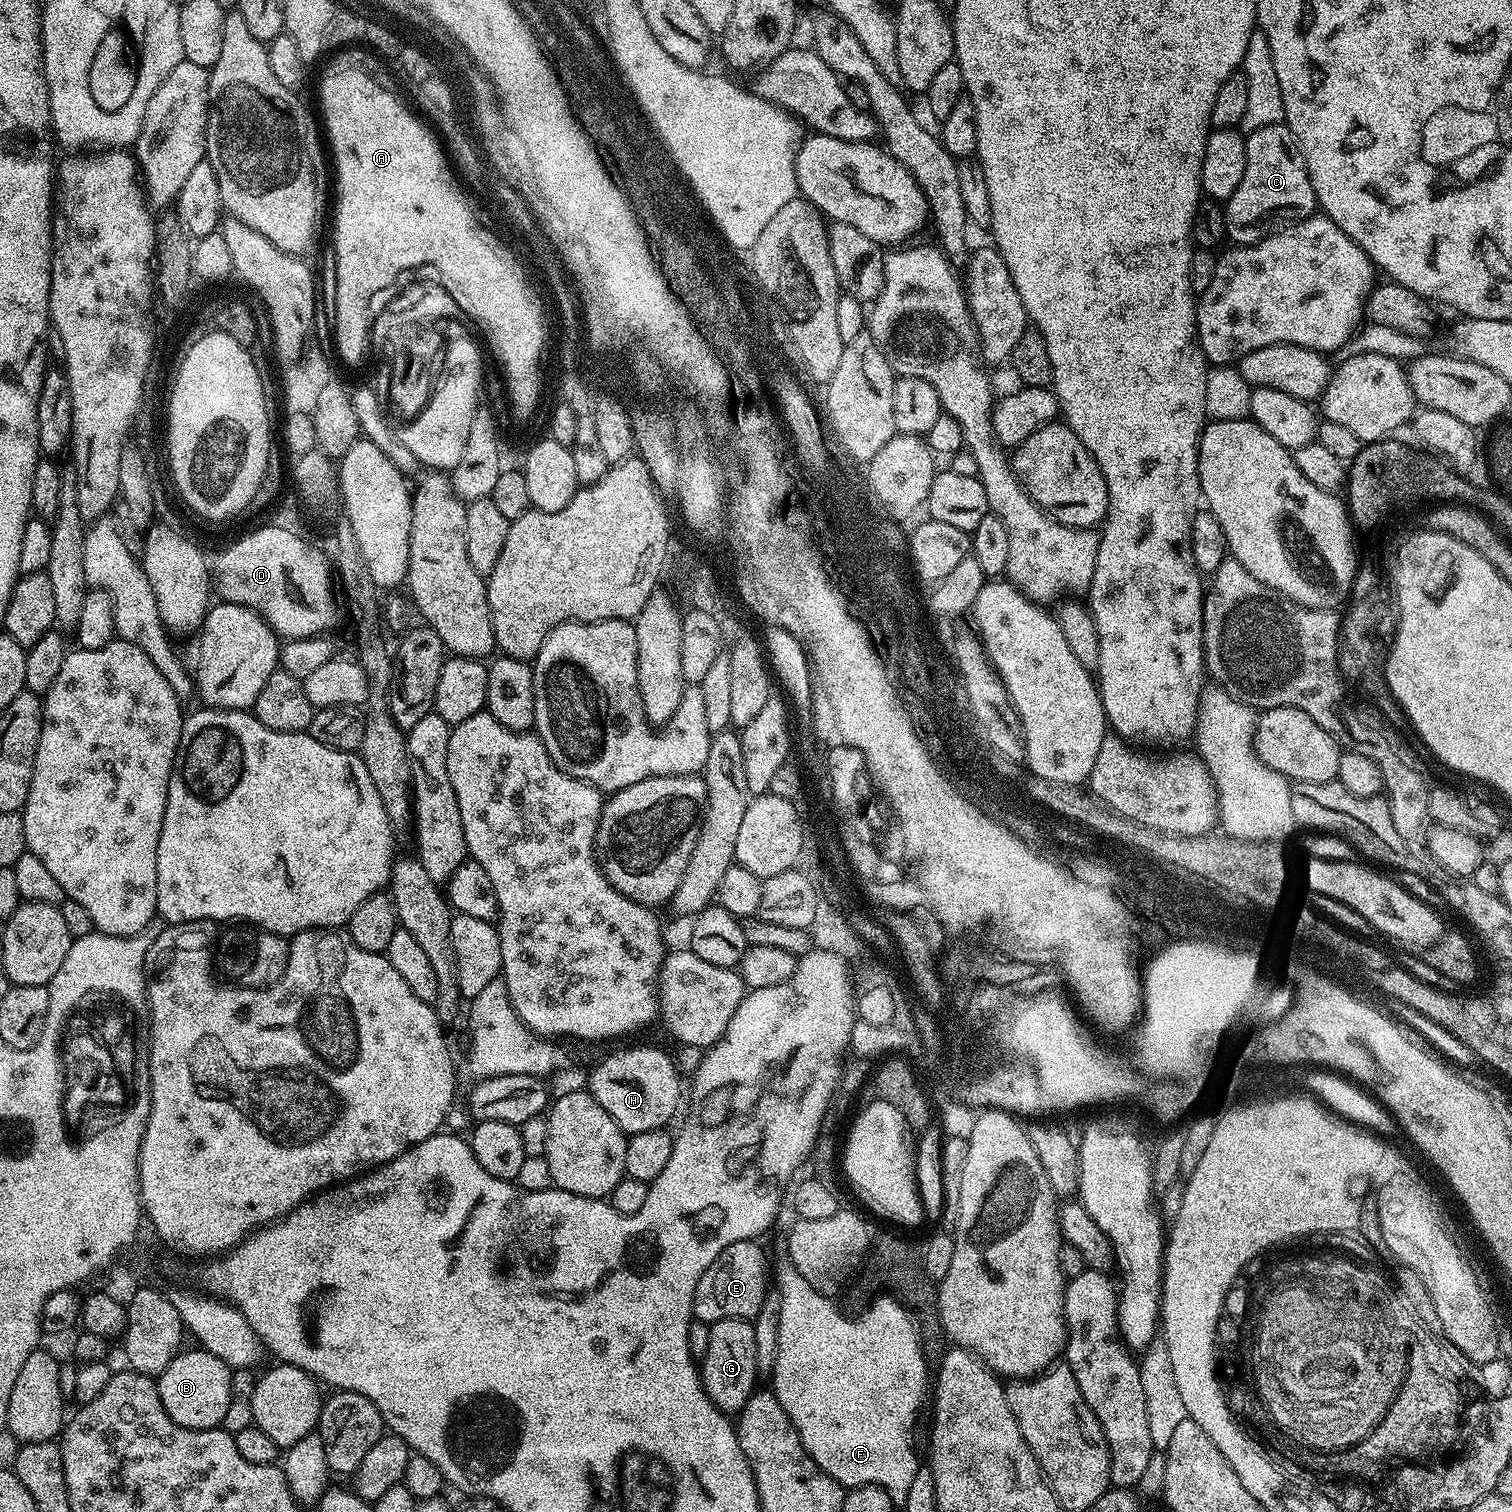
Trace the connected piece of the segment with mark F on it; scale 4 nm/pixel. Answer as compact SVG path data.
M781 1254L774 1260L774 1288L780 1298L780 1325L778 1326L778 1358L770 1377L771 1391L775 1392L782 1410L790 1418L794 1430L798 1430L798 1438L802 1446L814 1458L814 1462L823 1472L830 1474L845 1490L861 1488L867 1484L877 1484L886 1488L893 1505L903 1506L906 1494L910 1494L910 1485L914 1483L914 1474L921 1468L921 1461L916 1460L912 1449L912 1427L918 1422L916 1411L920 1408L920 1399L924 1396L924 1374L926 1374L923 1354L918 1354L920 1342L914 1342L918 1335L917 1328L912 1322L902 1318L905 1310L898 1310L900 1303L894 1298L876 1298L871 1301L866 1311L859 1318L849 1318L841 1313L841 1309L829 1297L824 1296L803 1278L787 1254Z

